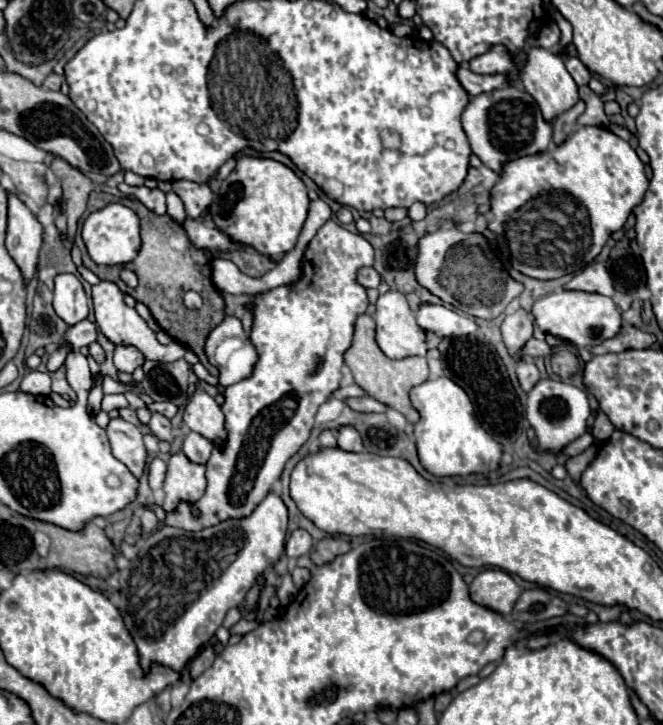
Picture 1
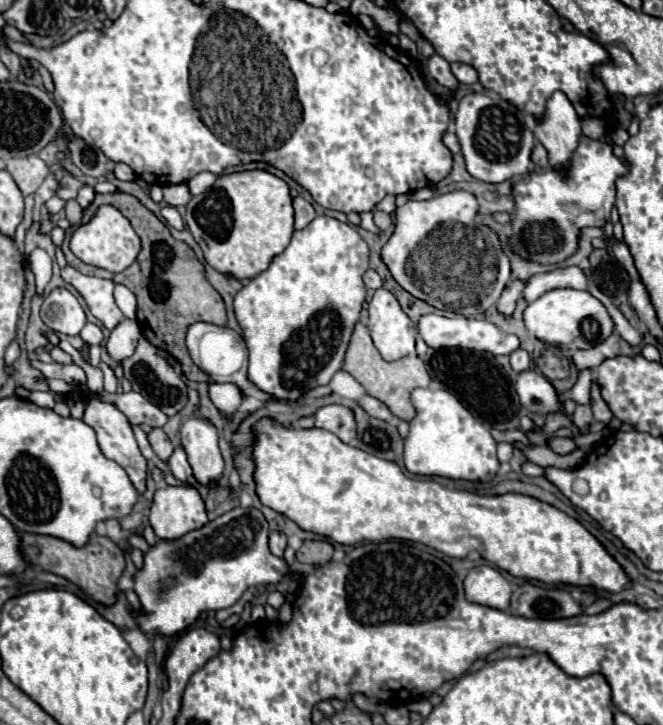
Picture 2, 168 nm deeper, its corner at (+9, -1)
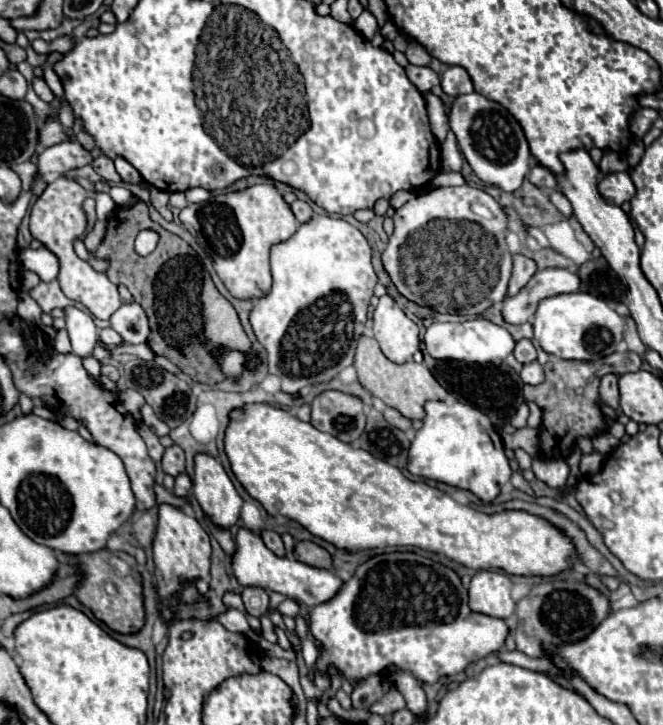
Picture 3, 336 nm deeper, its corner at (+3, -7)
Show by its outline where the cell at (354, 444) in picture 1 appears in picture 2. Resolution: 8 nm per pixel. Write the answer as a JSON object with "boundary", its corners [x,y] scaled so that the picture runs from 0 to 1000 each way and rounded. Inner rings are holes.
{"boundary":[[[493,559],[475,570],[475,589],[499,594],[517,611],[529,611],[538,600],[532,570],[517,559]]]}

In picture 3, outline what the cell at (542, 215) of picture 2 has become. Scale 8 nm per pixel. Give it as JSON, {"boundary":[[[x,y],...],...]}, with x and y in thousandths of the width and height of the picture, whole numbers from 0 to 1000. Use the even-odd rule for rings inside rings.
{"boundary":[[[922,239],[916,244],[906,244],[903,261],[906,269],[925,283],[937,283],[958,269],[958,255],[949,239]]]}

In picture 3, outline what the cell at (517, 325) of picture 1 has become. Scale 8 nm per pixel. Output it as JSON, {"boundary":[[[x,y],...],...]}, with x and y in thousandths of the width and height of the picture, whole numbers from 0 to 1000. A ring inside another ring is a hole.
{"boundary":[[[786,349],[774,352],[774,382],[768,388],[768,401],[765,407],[777,407],[783,404],[786,396],[795,393],[795,388],[804,382],[804,377],[810,374],[810,363]]]}

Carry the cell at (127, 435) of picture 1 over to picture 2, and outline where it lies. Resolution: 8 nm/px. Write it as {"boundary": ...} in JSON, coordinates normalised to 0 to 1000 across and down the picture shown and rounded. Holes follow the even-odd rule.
{"boundary":[[[125,542],[122,550],[128,553],[125,581],[128,581],[134,589],[143,592],[146,606],[149,606],[149,617],[152,617],[152,625],[155,625],[161,633],[179,639],[179,641],[192,650],[192,655],[195,655],[198,666],[204,669],[204,674],[207,674],[210,680],[216,680],[216,677],[219,677],[219,658],[222,658],[222,636],[219,636],[219,630],[213,628],[213,622],[210,622],[210,617],[207,617],[207,608],[204,608],[198,583],[192,581],[192,575],[189,575],[173,559],[149,553],[149,548],[146,548],[143,542]]]}

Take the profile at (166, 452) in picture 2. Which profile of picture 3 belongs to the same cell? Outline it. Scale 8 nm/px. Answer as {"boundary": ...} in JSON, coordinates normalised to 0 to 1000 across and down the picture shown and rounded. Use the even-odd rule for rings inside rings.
{"boundary":[[[261,614],[255,619],[249,619],[249,628],[246,628],[246,636],[243,636],[243,644],[249,652],[255,652],[258,658],[267,658],[279,650],[279,625],[270,614]]]}

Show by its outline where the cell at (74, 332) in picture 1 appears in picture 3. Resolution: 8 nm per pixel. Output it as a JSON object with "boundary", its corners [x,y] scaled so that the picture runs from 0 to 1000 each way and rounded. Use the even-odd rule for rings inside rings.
{"boundary":[[[167,451],[152,454],[152,457],[149,457],[149,468],[152,468],[152,473],[161,476],[161,479],[170,479],[170,476],[183,476],[183,473],[186,473],[183,462],[179,462],[176,457],[170,457]]]}

